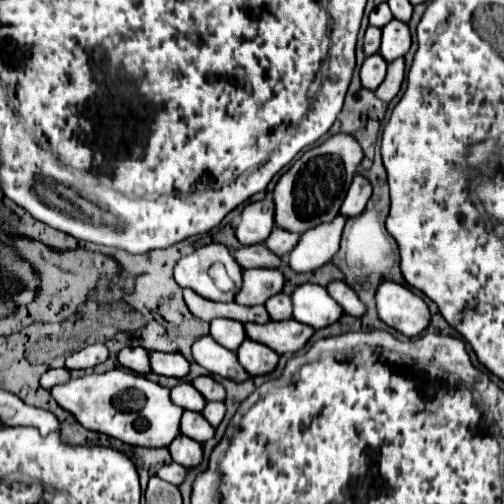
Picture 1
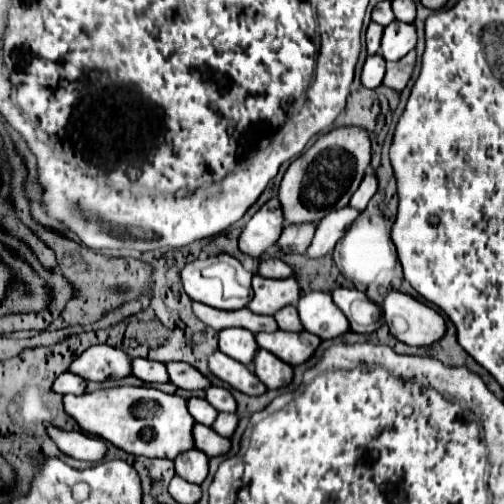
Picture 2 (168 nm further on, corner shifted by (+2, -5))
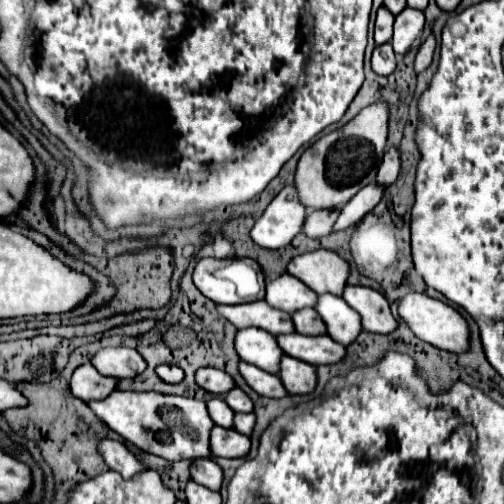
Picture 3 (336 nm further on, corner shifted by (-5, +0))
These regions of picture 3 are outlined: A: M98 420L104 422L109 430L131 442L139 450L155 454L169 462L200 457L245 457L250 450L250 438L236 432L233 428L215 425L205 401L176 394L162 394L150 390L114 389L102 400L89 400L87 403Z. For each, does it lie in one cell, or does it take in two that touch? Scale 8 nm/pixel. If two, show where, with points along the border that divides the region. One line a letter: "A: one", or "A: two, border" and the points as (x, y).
A: two, border (214, 424), (208, 432), (209, 450), (212, 455)

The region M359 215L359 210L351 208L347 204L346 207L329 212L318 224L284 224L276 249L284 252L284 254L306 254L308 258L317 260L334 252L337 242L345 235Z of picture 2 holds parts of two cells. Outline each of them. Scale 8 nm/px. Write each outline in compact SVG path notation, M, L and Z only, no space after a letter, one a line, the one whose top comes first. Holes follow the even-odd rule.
M348 204L346 207L329 212L322 221L318 222L311 246L306 250L306 256L317 260L334 252L337 242L359 215L360 211L351 208Z
M284 224L276 249L284 254L306 254L316 230L317 224Z

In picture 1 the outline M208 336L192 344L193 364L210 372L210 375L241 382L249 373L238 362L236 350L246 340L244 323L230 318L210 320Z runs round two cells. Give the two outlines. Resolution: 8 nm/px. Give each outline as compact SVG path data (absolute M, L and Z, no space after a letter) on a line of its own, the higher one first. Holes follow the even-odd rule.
M215 318L210 320L209 324L208 336L232 352L236 352L243 340L247 338L244 323L230 320L230 318Z
M203 336L192 344L193 364L210 372L210 375L241 382L249 378L249 373L238 362L236 352L227 350L215 342L211 336Z

